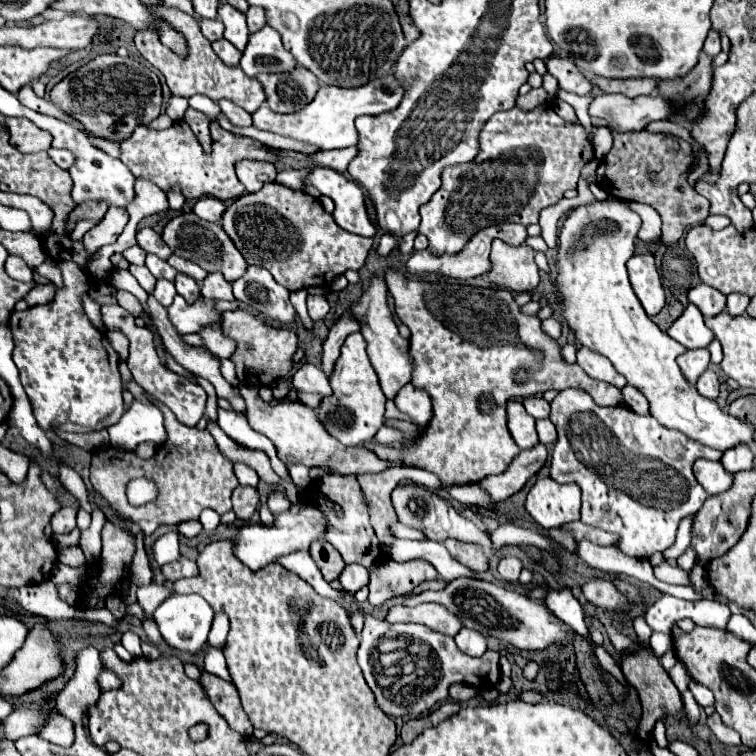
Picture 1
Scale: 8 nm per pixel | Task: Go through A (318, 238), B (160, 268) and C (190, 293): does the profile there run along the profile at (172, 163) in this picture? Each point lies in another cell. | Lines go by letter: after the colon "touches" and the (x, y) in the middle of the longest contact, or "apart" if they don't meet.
A: touches (237, 197)
B: apart
C: apart

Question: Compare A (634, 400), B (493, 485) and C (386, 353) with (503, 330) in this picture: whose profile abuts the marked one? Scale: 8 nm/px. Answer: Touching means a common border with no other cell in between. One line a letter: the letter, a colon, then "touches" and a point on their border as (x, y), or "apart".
A: touches (622, 396)
B: touches (501, 471)
C: touches (411, 360)

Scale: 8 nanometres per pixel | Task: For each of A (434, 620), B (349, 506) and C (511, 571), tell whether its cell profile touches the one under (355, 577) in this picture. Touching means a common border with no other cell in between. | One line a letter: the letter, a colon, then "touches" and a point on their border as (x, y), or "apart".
A: apart
B: touches (359, 564)
C: apart

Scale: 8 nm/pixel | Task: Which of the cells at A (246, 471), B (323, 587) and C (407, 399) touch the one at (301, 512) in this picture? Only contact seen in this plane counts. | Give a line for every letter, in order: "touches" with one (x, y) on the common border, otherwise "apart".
A: apart
B: touches (289, 551)
C: apart

